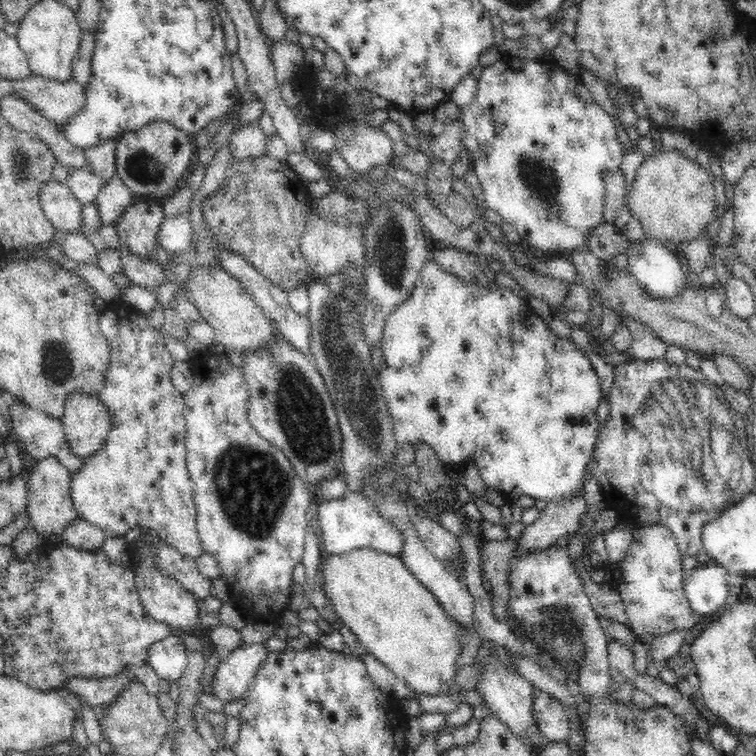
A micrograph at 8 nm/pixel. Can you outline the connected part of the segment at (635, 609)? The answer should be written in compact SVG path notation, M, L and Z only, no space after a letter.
M665 524L643 525L639 529L631 529L632 538L630 545L627 547L626 555L614 563L621 570L620 583L614 586L622 599L624 615L624 625L631 634L636 638L640 634L657 634L665 635L670 631L680 629L688 630L693 624L690 616L690 604L685 595L684 574L682 574L682 554L678 547L677 537L671 529Z

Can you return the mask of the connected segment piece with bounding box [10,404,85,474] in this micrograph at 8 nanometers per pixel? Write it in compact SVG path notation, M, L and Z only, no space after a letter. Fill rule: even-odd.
M13 404L10 406L12 429L11 432L22 447L32 458L37 461L56 457L69 471L74 474L81 471L84 458L80 458L74 451L70 450L70 443L66 438L61 419L55 419L29 408L25 404Z

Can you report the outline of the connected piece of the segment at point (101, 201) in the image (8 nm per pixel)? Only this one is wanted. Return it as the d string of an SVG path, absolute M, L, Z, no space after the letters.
M117 174L109 178L95 202L101 226L114 225L126 208L132 206L136 201L136 196L129 191Z

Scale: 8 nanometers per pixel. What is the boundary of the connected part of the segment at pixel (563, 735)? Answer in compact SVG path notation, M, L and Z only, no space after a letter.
M534 689L534 720L537 730L543 732L544 739L554 742L566 742L571 729L568 712L563 704L540 689Z

